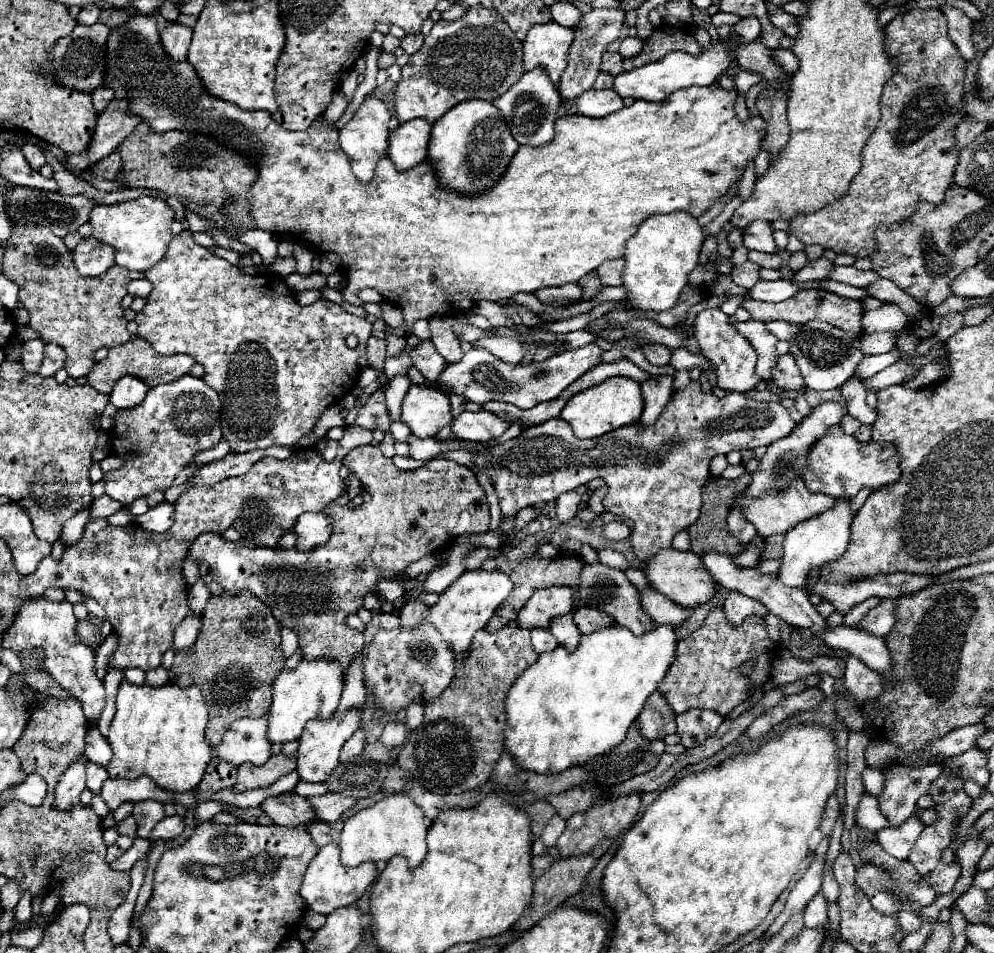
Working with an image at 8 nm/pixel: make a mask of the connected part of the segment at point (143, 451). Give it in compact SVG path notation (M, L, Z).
M181 376L173 384L161 384L149 390L145 400L133 408L127 410L117 410L113 416L115 426L113 426L113 436L111 436L111 446L115 456L123 458L123 466L119 470L107 472L103 476L105 482L105 494L111 496L113 500L121 502L123 506L135 502L137 498L145 498L155 490L165 492L167 488L173 486L173 480L177 474L203 450L211 450L217 446L221 440L221 426L219 426L219 416L221 416L221 400L213 388L209 388L201 378L193 376Z

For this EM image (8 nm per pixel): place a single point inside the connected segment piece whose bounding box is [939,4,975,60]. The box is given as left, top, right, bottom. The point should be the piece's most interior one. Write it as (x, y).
(960, 29)

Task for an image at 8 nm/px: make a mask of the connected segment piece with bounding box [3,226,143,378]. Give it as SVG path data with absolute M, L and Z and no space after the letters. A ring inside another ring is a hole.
M15 226L9 242L15 246L5 248L3 274L19 286L19 302L31 314L29 326L43 328L43 342L57 342L59 346L63 346L67 350L65 370L71 378L89 374L89 370L95 364L95 352L99 348L113 348L113 346L129 342L133 338L133 334L129 334L129 330L127 330L127 320L123 318L121 300L127 294L127 284L135 278L141 278L143 276L141 272L113 266L105 274L101 274L99 280L85 278L77 272L77 268L73 264L73 254L63 244L63 240L59 236L55 236L49 228L43 228L43 226Z

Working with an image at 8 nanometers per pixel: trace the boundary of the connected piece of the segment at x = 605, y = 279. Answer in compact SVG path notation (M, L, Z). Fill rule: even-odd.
M611 260L599 266L597 276L603 286L621 286L621 270L623 270L623 260Z

